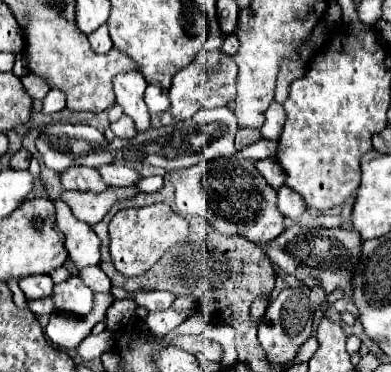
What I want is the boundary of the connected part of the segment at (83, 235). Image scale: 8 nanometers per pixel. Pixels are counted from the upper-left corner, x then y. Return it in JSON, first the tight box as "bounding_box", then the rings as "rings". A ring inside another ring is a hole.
{"bounding_box":[54,200,100,270],"rings":[[[54,200],[56,206],[56,222],[58,228],[66,234],[66,250],[70,260],[78,270],[86,266],[98,266],[100,264],[100,238],[94,234],[92,226],[78,220],[70,206],[62,200]]]}

